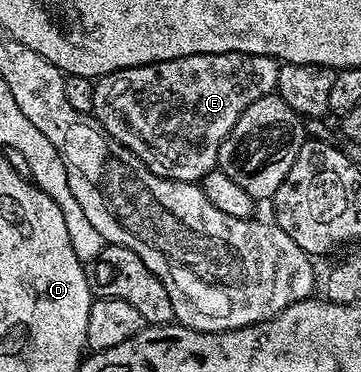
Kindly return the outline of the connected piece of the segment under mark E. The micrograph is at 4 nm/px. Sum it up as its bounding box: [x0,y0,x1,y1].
[93,54,280,183]

